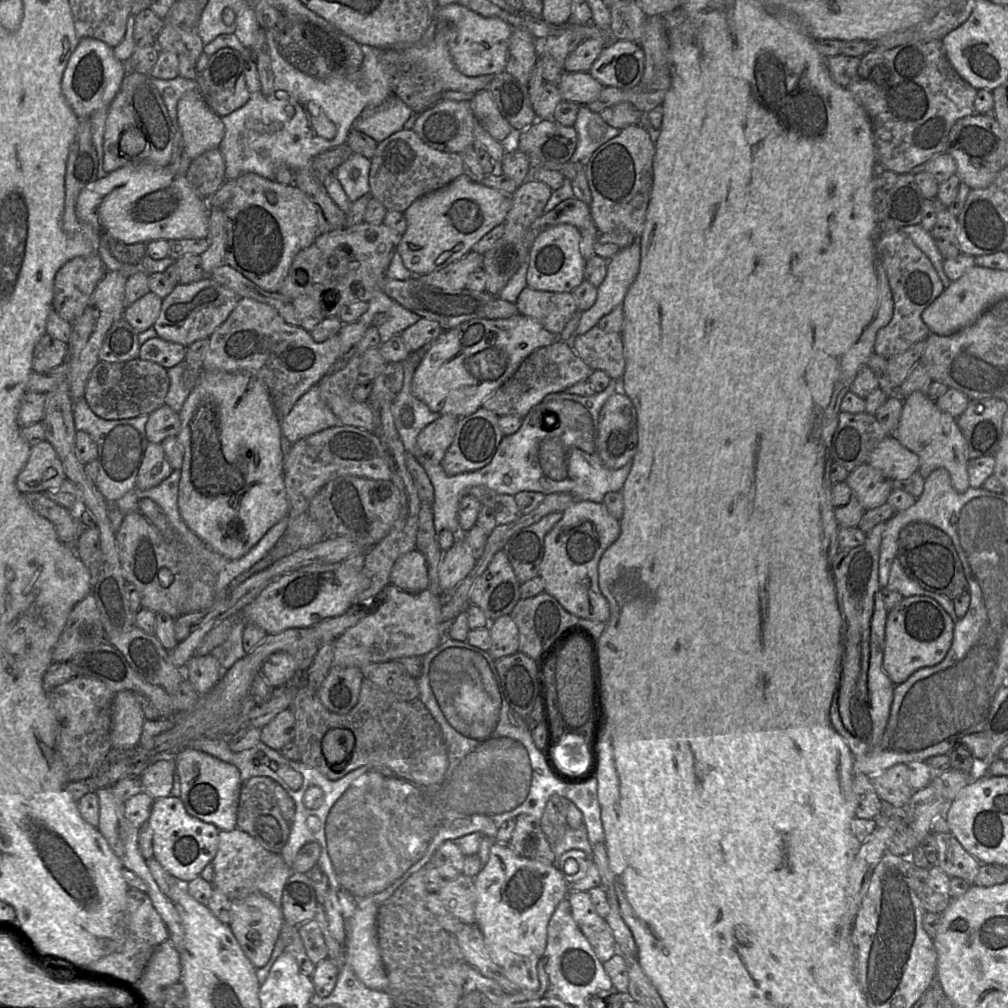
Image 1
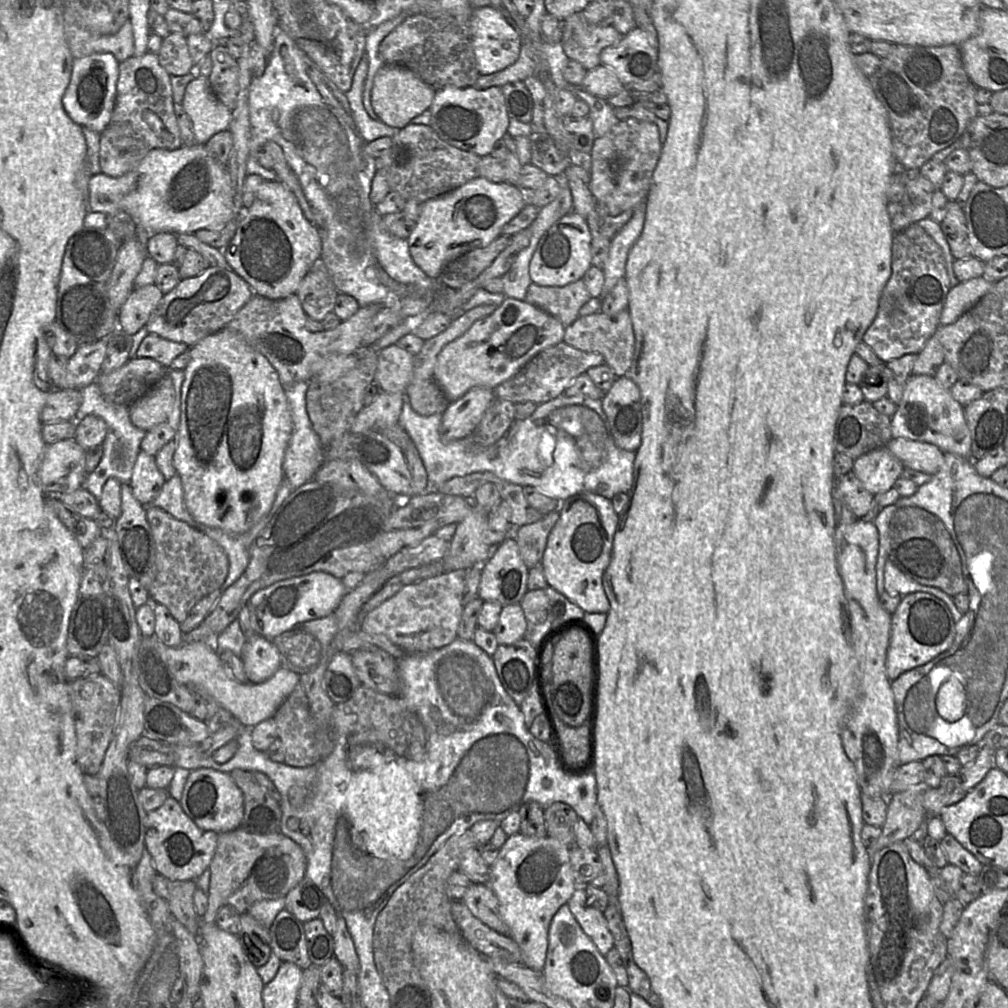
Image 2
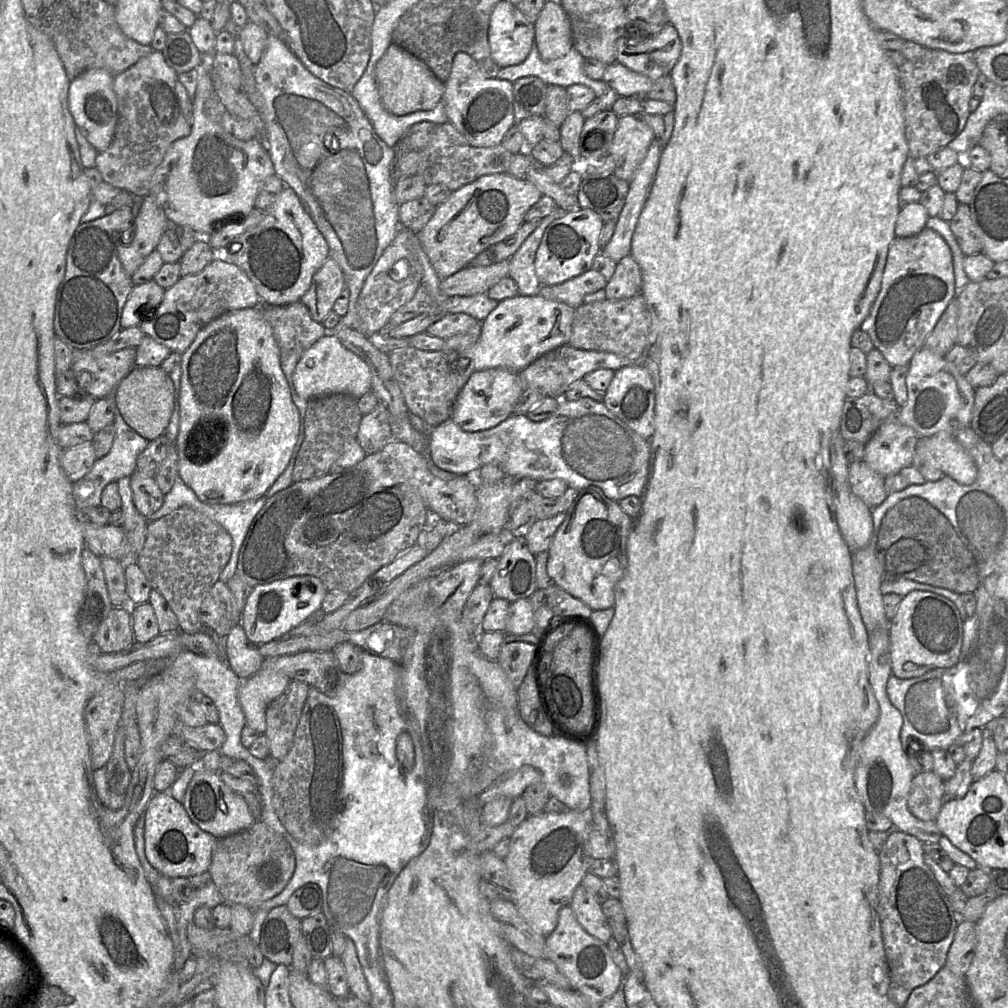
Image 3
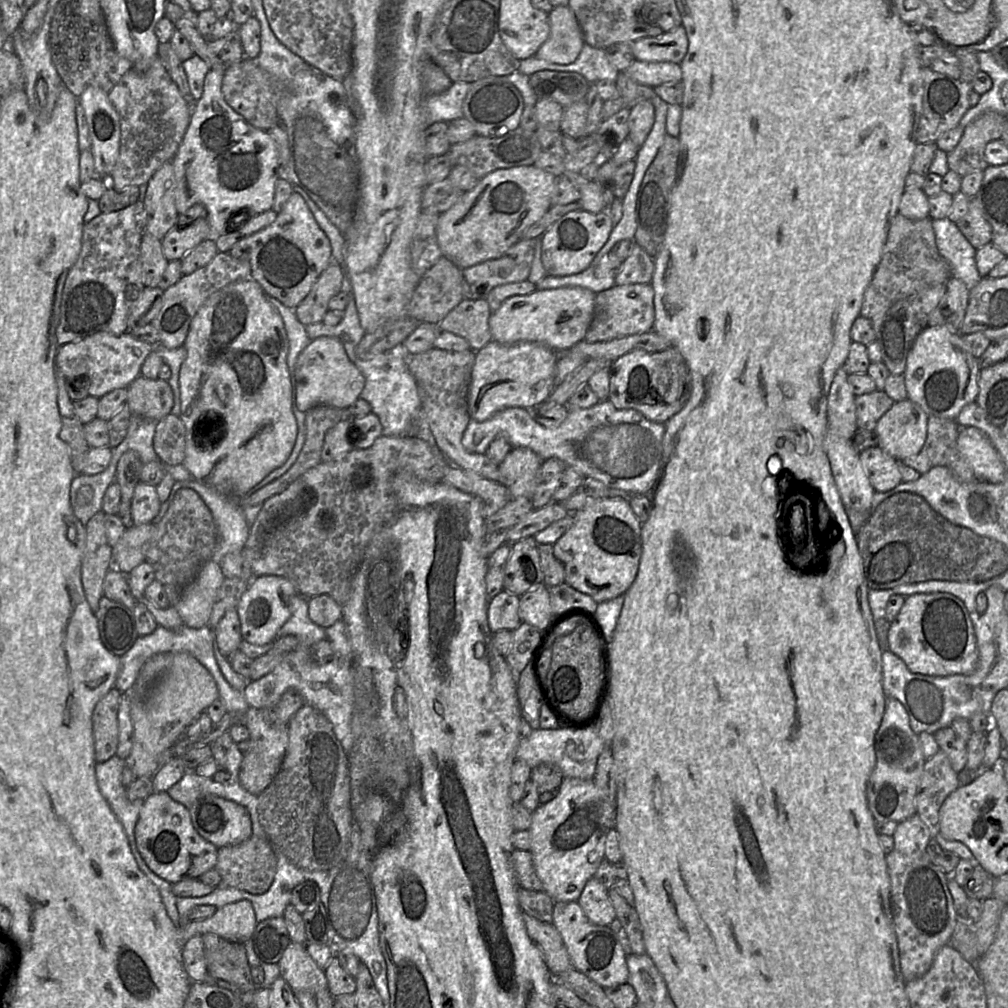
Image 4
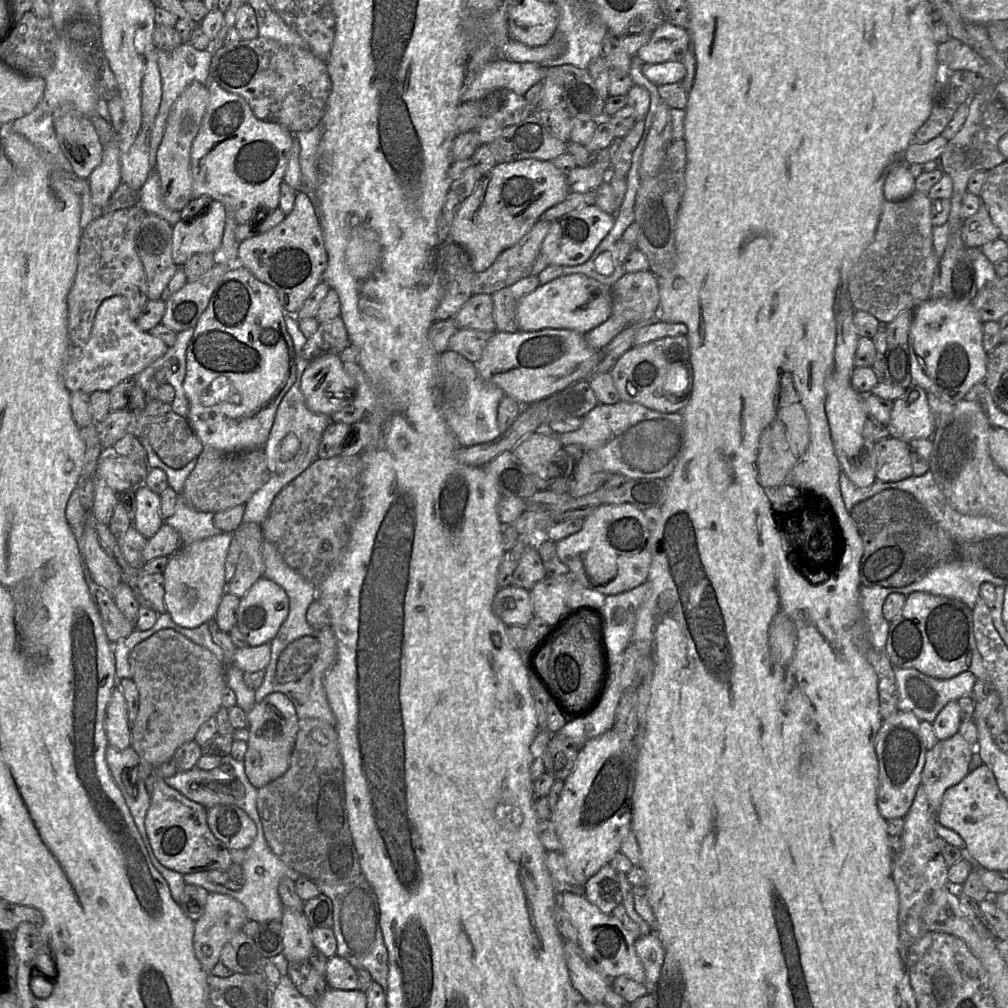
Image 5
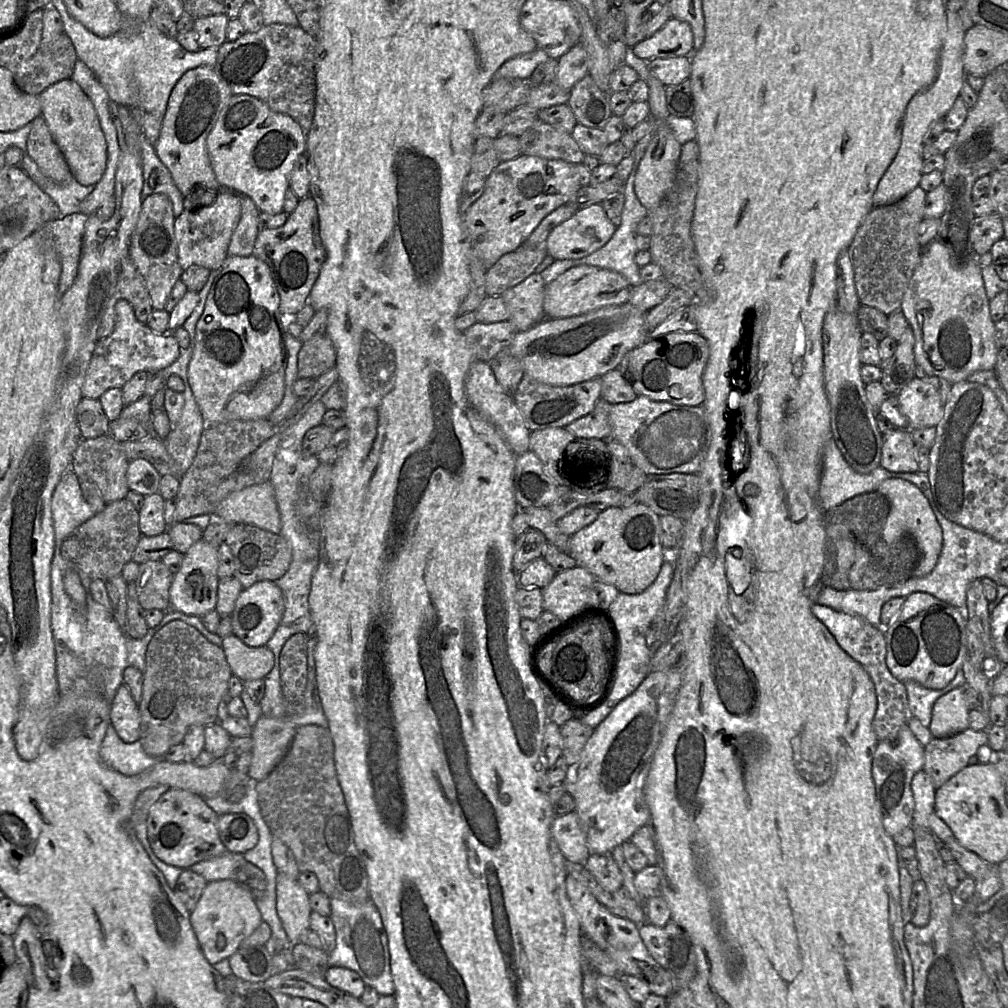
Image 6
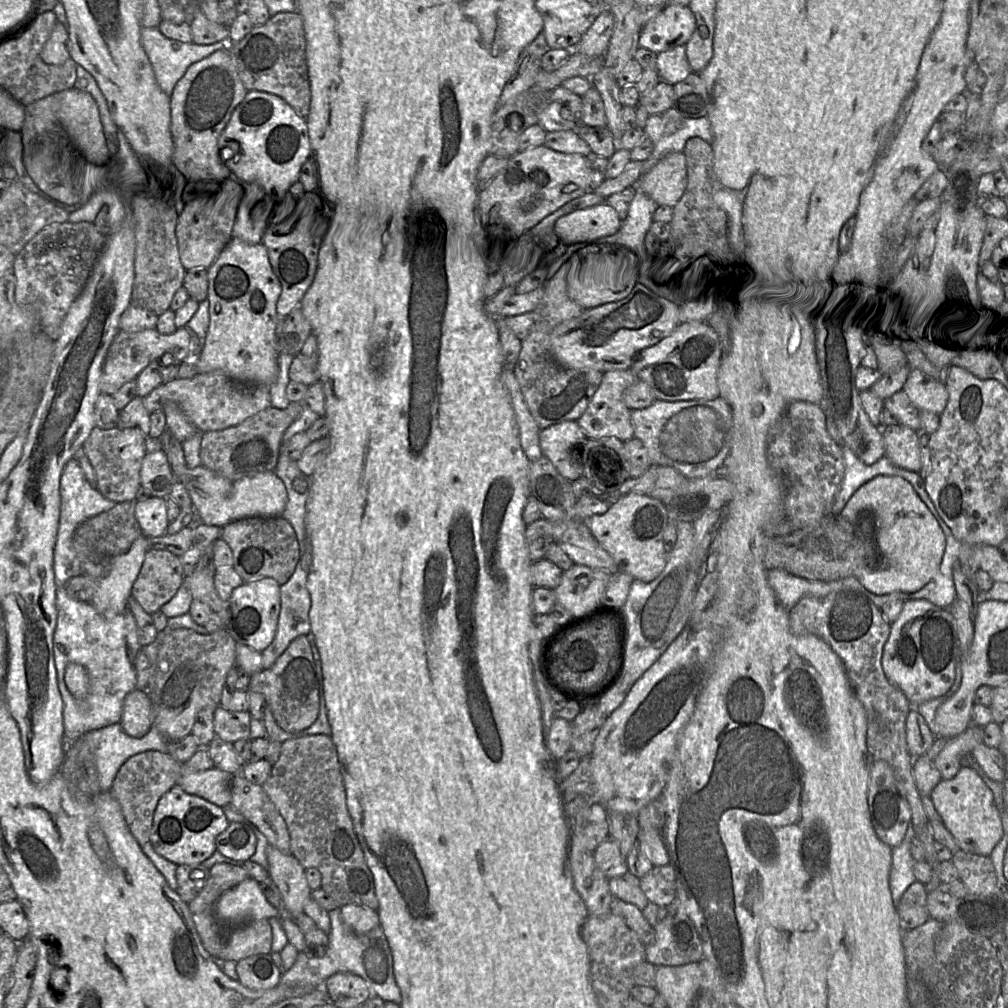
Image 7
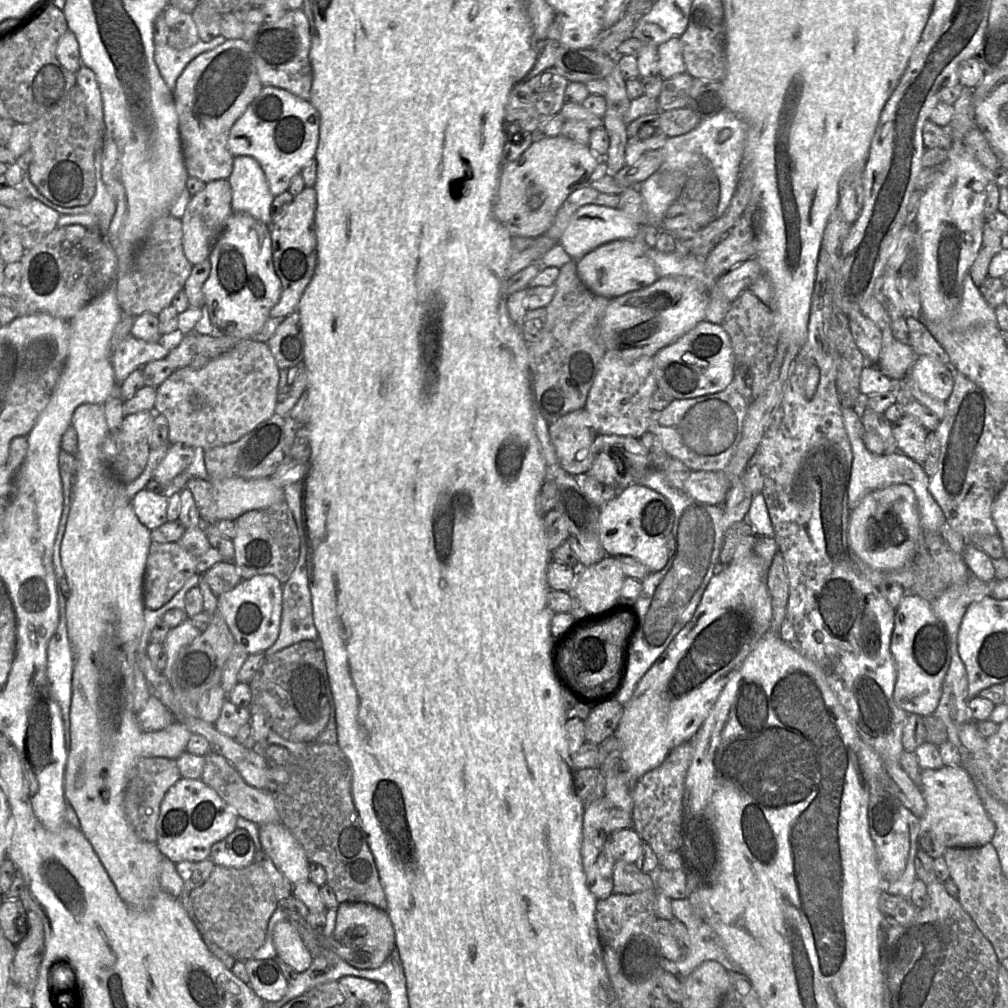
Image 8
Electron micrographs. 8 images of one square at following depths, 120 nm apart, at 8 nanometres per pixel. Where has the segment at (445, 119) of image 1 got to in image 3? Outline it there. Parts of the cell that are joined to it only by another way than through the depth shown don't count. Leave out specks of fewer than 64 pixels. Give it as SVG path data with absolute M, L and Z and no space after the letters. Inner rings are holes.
M457 53L453 59L448 80L444 82L442 101L448 122L474 147L494 147L515 123L513 83L487 76L475 59L466 53Z

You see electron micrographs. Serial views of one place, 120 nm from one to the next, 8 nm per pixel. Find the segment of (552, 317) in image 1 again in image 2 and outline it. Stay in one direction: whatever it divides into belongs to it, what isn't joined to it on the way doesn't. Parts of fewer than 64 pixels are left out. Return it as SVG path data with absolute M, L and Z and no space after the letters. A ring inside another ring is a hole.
M580 279L563 287L544 287L532 282L524 301L558 319L566 328L579 317L579 310L591 298Z

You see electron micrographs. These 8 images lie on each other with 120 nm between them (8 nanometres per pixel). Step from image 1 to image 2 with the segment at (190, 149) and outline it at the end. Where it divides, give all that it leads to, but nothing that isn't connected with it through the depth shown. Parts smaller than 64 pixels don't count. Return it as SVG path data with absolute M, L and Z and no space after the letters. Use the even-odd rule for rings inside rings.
M197 76L187 85L182 106L192 122L194 141L197 144L205 145L215 134L229 129L232 111L215 96L207 77Z

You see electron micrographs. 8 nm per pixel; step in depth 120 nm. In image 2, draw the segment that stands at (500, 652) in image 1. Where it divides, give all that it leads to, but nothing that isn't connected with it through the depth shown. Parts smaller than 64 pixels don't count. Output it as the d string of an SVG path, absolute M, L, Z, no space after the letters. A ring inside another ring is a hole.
M520 604L503 606L493 630L498 645L510 645L524 638L526 620Z

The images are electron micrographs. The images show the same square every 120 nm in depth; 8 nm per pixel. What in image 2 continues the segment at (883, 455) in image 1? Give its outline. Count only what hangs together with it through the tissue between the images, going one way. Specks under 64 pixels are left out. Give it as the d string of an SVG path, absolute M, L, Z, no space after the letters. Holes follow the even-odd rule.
M893 438L886 444L886 446L891 451L891 453L902 462L904 468L909 468L926 474L934 475L941 469L944 464L945 453L937 446L930 443L904 438Z

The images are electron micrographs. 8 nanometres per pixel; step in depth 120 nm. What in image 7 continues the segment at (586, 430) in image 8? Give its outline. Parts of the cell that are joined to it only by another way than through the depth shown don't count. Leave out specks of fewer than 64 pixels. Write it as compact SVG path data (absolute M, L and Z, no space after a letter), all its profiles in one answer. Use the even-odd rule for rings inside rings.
M565 421L540 430L541 451L553 464L559 474L570 482L583 475L581 456L575 455L576 447L586 437L577 421Z

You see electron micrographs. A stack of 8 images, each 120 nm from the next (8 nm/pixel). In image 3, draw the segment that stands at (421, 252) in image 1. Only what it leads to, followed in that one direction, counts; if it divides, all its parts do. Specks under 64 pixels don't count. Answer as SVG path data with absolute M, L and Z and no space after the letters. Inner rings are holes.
M508 173L482 176L466 184L440 205L417 234L421 249L440 279L468 266L485 249L504 241L525 223L525 215L542 197L537 187L526 179Z

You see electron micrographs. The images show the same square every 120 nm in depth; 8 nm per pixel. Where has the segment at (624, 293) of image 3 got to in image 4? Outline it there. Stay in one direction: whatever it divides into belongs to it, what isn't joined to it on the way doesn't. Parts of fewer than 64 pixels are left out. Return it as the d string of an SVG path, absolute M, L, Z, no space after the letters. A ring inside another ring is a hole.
M637 244L623 262L620 272L615 276L615 285L650 283L654 272L653 258Z

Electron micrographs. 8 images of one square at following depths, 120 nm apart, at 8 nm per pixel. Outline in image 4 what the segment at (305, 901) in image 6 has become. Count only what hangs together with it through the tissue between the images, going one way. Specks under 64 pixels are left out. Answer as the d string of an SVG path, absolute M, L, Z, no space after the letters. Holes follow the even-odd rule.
M290 942L278 962L280 974L294 992L310 991L328 988L325 972L312 959L307 946Z

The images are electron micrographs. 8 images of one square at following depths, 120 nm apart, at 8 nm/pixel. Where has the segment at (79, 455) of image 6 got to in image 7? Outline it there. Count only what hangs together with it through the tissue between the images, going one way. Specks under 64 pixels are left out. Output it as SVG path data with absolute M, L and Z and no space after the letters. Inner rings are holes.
M95 427L84 441L82 449L88 457L97 480L98 491L116 503L135 501L141 486L140 470L146 452L146 435L137 427L101 429Z

